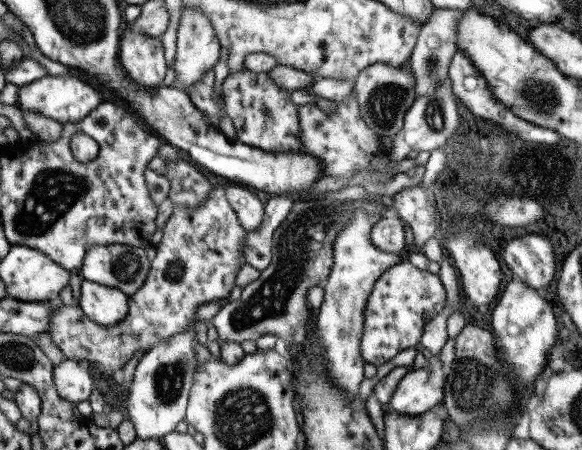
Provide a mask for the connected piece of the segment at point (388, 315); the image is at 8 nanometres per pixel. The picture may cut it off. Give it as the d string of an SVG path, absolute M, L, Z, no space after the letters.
M408 262L388 268L373 284L363 313L360 354L363 361L378 367L400 350L418 344L424 325L444 309L445 290L437 274L419 270Z

